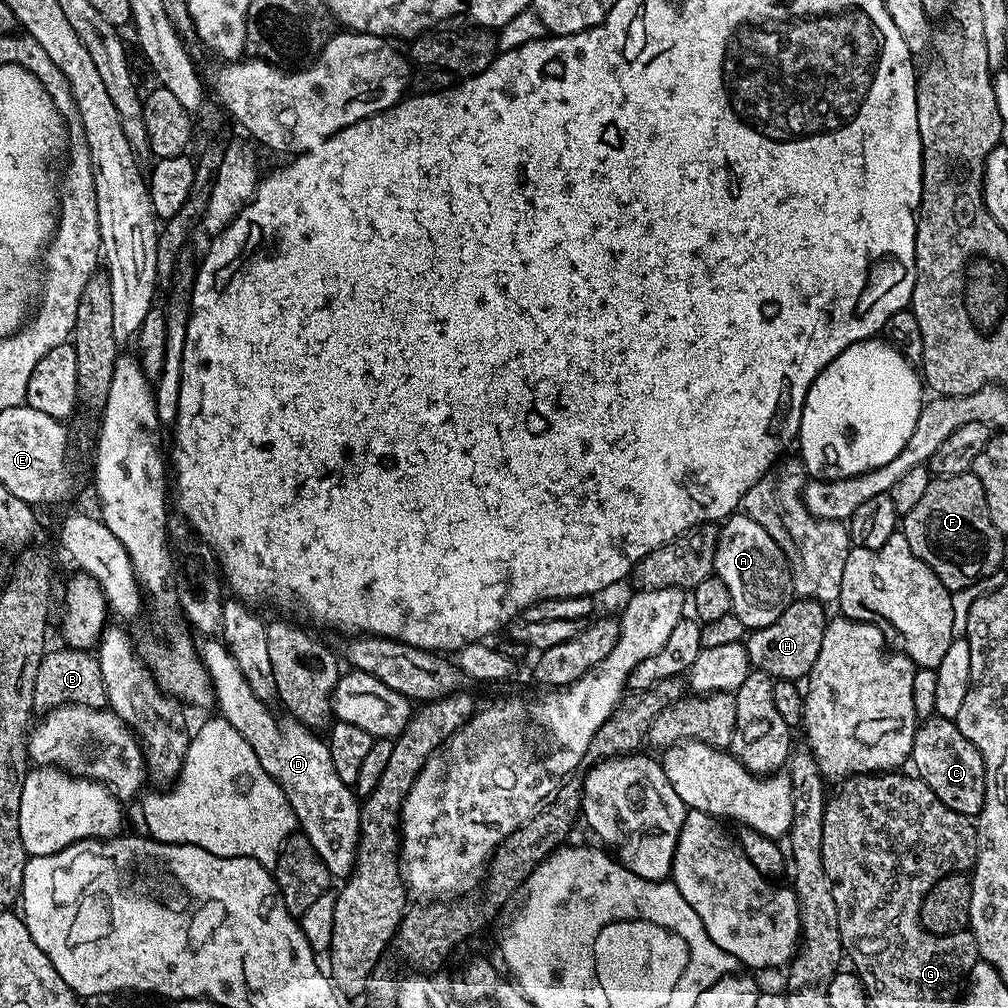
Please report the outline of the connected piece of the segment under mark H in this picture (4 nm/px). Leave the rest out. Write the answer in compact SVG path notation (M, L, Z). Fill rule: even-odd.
M796 598L789 601L786 610L770 624L753 629L745 639L749 665L777 680L805 679L811 672L825 637L828 613L818 600Z

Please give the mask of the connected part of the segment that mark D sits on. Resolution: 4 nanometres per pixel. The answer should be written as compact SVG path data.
M208 638L203 641L204 649L200 648L198 655L203 661L204 667L208 669L208 676L212 680L212 691L214 693L214 704L219 715L224 717L246 742L250 742L250 750L258 754L258 762L262 762L262 770L274 778L274 782L286 794L290 802L292 812L296 816L299 831L318 850L318 858L326 862L326 870L333 878L347 878L356 869L356 849L360 847L360 806L355 791L349 785L334 774L334 762L330 758L327 739L320 740L313 729L307 728L299 720L284 718L279 720L274 713L268 709L269 705L265 701L259 700L250 690L246 678L242 678L242 670L238 670L238 662L228 655L227 647L219 639Z

